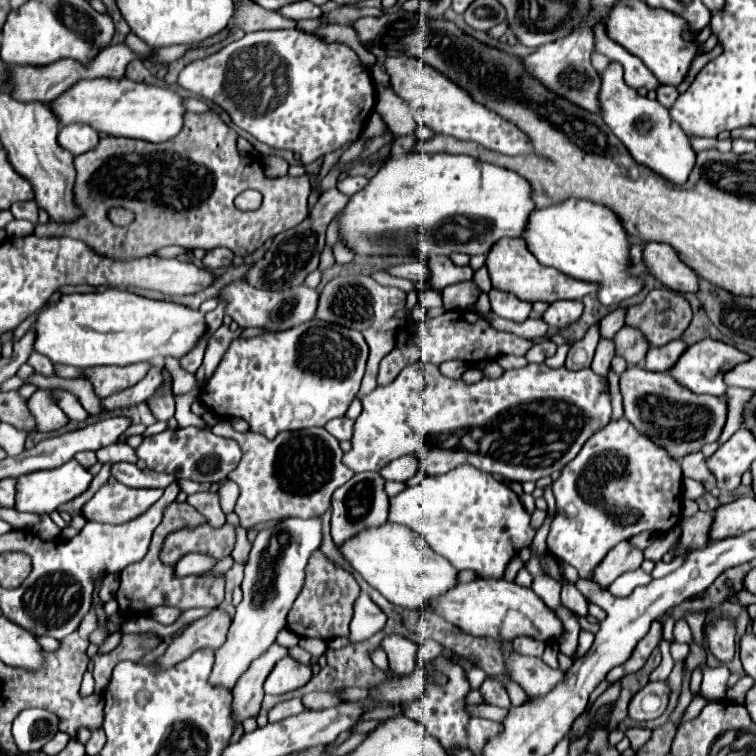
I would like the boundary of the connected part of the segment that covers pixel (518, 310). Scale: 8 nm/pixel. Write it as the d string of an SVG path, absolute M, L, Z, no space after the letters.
M492 288L488 292L488 296L490 296L492 312L496 312L498 316L508 318L512 322L524 322L532 312L530 302L524 302L524 300L516 298L514 294L510 294L510 292L500 292L500 290Z

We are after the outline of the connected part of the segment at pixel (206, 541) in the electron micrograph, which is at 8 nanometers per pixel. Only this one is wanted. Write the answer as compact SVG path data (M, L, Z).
M208 522L196 528L180 528L170 532L162 544L160 560L166 566L174 566L184 554L200 552L208 554L214 560L222 560L232 554L236 544L236 528L232 524L224 524L220 528L212 528Z

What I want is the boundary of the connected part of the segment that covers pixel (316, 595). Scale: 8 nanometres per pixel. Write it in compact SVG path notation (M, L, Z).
M316 550L312 558L308 560L306 570L306 582L304 590L300 592L300 598L296 598L290 614L288 614L288 630L292 630L298 636L312 636L322 640L332 640L338 636L350 634L350 618L352 618L352 606L354 600L360 594L360 586L356 584L354 576L334 564L322 550Z

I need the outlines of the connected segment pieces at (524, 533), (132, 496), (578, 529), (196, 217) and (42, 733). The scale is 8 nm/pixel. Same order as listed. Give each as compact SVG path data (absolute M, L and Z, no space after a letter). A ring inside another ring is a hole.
M456 466L446 474L426 476L418 486L408 486L390 498L388 520L412 528L436 554L448 558L456 570L468 568L482 578L500 578L508 562L536 534L530 526L530 514L520 504L516 492L474 466Z
M110 478L84 506L84 516L94 522L124 524L134 520L138 514L146 512L158 498L162 490L136 490Z
M620 418L620 420L610 420L602 430L598 430L596 434L592 434L588 438L588 442L582 446L582 450L578 452L578 456L568 462L562 472L560 472L560 478L552 484L552 490L554 490L554 496L556 496L556 518L552 520L552 526L550 526L550 534L548 534L548 552L562 558L564 562L572 564L578 572L580 572L580 578L588 578L592 568L604 558L604 554L614 548L618 542L624 542L624 540L630 540L632 536L636 534L642 534L642 532L654 532L654 534L664 534L672 528L676 528L682 520L682 466L680 466L680 460L672 458L664 448L656 446L648 436L640 434L626 418Z
M188 112L186 114L186 120L184 120L184 132L180 132L176 138L164 142L164 144L150 144L150 142L144 142L144 140L132 140L132 138L116 138L116 136L106 136L100 140L100 144L96 146L96 150L92 152L86 152L86 154L80 154L74 158L74 166L76 166L76 184L74 184L74 204L82 210L82 216L74 218L72 222L56 222L56 220L50 220L42 226L36 224L34 228L34 234L36 236L70 236L70 238L84 238L84 242L88 242L90 246L94 246L94 250L98 254L104 254L104 256L112 256L116 254L116 258L136 258L136 256L148 256L148 254L156 254L160 248L164 246L184 246L184 248L204 248L204 250L212 250L212 248L218 248L218 246L224 246L228 250L232 250L236 256L246 256L246 254L252 254L254 250L258 250L266 240L274 238L276 234L284 232L284 230L290 230L294 228L296 224L300 224L306 216L308 216L308 196L312 192L312 184L310 184L310 176L304 174L300 178L292 178L292 176L284 176L284 178L268 178L264 174L264 168L262 168L262 162L260 158L254 158L254 156L248 156L248 154L240 154L238 148L236 148L236 132L232 128L228 128L220 118L218 114L214 112L208 112L208 114L192 114ZM246 188L254 188L258 190L262 196L264 196L264 202L258 210L252 210L252 212L242 212L234 206L234 198L244 192ZM110 208L126 208L126 210L132 210L134 212L134 222L128 224L128 226L116 226L110 222L108 218L108 210Z
M30 708L20 712L12 726L12 734L18 748L24 752L40 750L58 732L58 722L60 718L48 710Z

